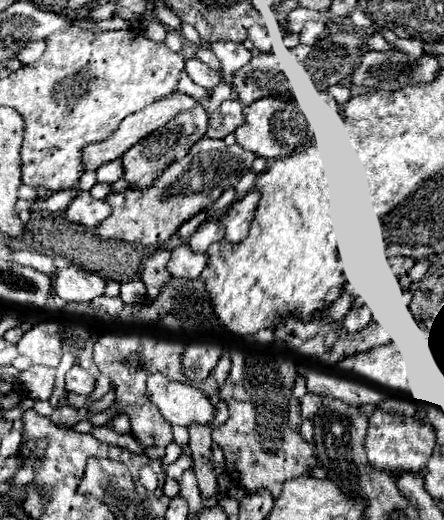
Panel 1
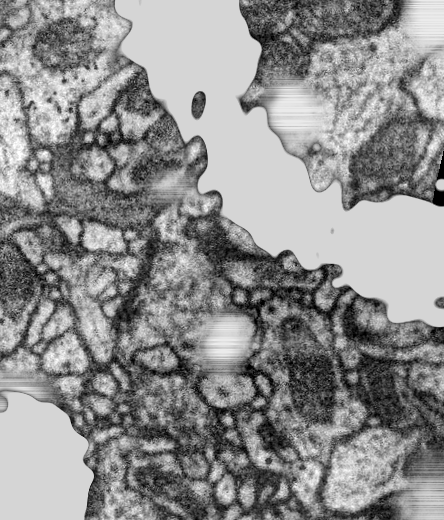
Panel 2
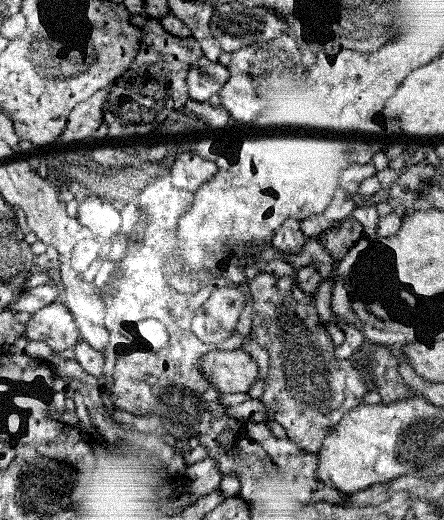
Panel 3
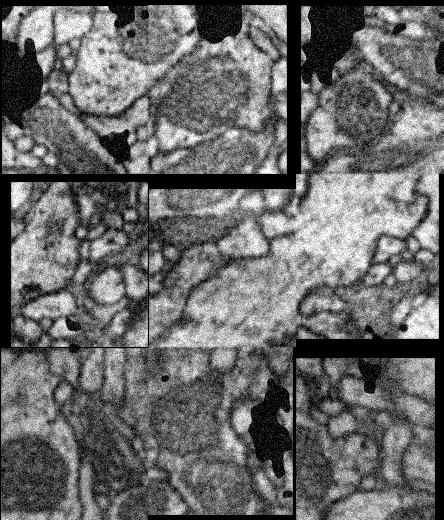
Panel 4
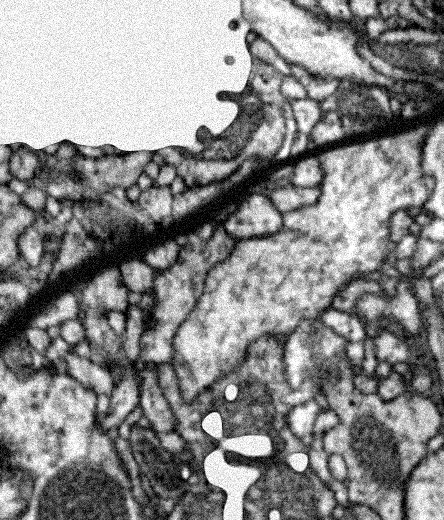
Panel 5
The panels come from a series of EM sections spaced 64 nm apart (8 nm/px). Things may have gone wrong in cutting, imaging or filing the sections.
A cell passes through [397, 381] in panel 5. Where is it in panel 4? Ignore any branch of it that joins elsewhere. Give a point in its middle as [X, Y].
[345, 423]

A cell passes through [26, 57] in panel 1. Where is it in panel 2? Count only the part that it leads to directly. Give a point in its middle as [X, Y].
[18, 19]

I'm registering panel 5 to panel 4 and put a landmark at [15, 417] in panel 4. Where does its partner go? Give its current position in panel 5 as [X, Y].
[63, 449]

